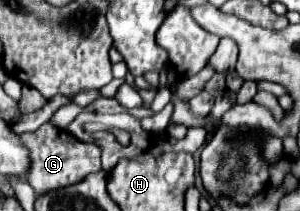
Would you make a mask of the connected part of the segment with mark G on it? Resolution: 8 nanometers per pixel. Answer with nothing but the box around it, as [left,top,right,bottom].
[21,123,101,193]

